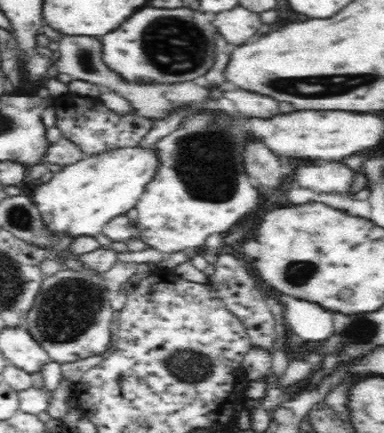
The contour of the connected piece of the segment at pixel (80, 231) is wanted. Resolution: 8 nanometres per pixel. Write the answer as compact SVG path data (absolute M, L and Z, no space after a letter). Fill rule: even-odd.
M128 146L87 156L74 165L55 170L49 182L35 187L32 200L50 229L59 235L98 236L103 227L119 215L134 209L147 187L163 169L162 148Z

